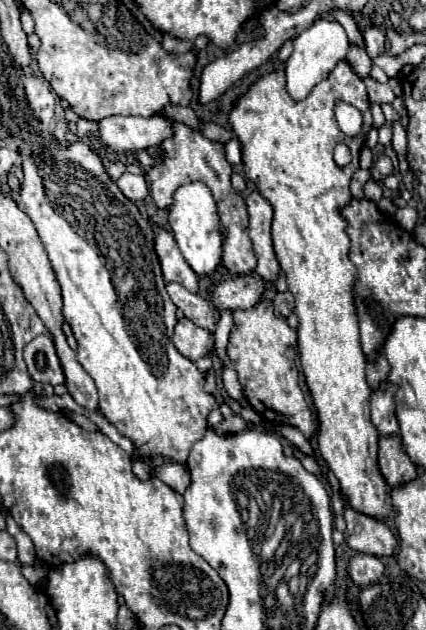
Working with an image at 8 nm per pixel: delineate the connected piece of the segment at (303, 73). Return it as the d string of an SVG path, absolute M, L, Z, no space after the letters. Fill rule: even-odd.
M318 19L312 27L308 27L306 31L302 31L294 39L294 51L292 51L290 59L284 65L288 95L294 101L304 101L310 95L310 91L314 89L314 85L318 85L320 81L324 81L330 75L330 71L336 67L338 61L346 59L348 49L350 49L350 45L348 45L346 33L342 29L342 25L336 23L336 21Z

